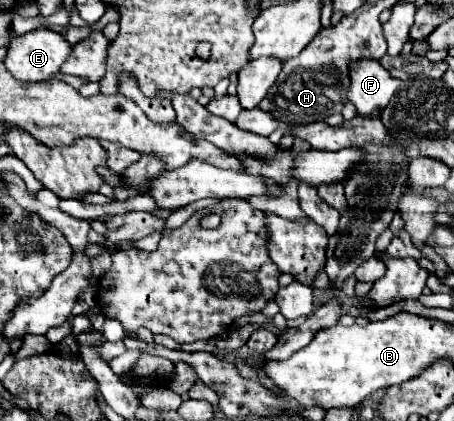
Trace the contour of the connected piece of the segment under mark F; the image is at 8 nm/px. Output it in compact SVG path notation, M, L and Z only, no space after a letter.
M360 59L350 65L348 99L356 105L360 117L382 111L396 93L400 79L392 77L378 61Z

